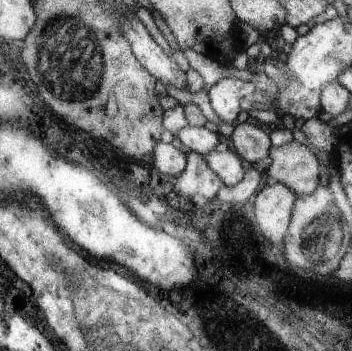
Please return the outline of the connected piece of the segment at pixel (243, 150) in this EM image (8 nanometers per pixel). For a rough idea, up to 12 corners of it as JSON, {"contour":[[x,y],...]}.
{"contour":[[252,121],[236,124],[231,148],[247,164],[269,156],[270,134]]}

